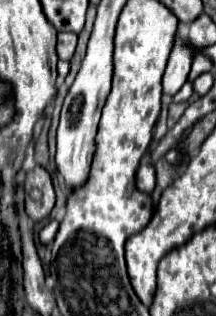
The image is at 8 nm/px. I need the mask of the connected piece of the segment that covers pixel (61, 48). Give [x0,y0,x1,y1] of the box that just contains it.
[57,32,77,60]

